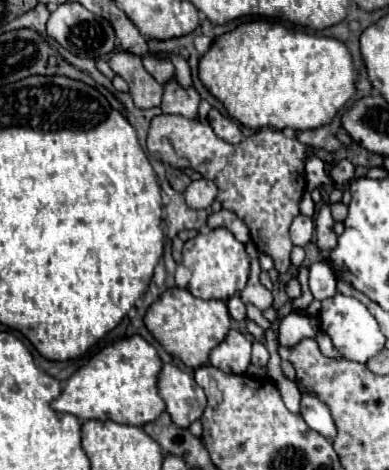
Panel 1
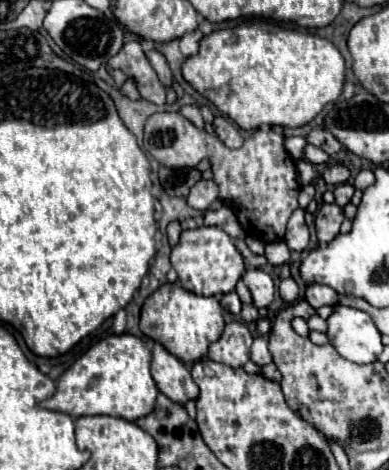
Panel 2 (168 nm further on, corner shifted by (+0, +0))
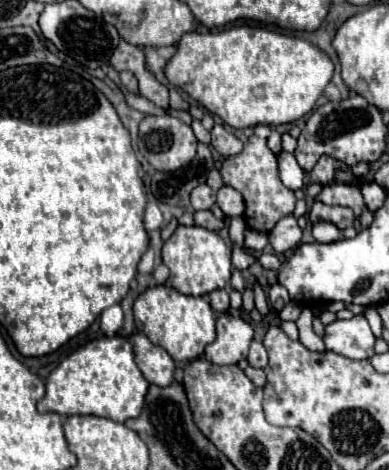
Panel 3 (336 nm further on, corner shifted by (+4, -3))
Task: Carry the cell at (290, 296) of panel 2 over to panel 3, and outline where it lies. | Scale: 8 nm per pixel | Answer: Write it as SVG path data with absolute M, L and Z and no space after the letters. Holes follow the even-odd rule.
M273 285L271 287L271 291L269 291L269 301L271 301L271 305L277 309L277 311L281 311L287 303L289 303L289 293L287 293L287 289L283 287L283 285Z

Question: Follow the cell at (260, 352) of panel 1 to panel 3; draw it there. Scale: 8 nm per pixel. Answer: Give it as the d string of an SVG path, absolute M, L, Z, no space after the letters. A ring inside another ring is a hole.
M253 341L251 343L247 359L249 359L251 367L261 367L263 369L267 365L267 351L265 351L265 347L263 347L261 341Z

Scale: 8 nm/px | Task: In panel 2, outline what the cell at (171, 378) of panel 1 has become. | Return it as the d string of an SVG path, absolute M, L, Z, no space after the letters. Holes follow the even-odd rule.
M161 344L153 346L153 362L151 362L151 376L165 396L169 396L177 404L187 404L189 400L197 400L199 388L193 382L189 370L169 354Z

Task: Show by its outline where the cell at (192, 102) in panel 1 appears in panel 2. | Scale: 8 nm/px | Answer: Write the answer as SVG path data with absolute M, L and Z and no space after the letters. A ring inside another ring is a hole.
M183 106L179 112L181 112L187 120L191 120L197 128L203 128L203 118L201 118L201 114L199 114L199 108L197 108L197 106Z

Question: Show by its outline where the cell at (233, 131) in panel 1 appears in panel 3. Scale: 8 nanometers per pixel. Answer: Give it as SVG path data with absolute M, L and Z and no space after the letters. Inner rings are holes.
M215 125L213 131L211 131L211 143L213 147L217 149L219 155L223 157L231 157L231 155L237 155L241 153L243 149L243 143L241 139L237 139L231 131L227 131L223 125Z

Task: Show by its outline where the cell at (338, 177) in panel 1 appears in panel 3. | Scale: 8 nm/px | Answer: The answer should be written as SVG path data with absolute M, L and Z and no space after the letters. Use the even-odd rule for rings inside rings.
M323 155L317 165L313 167L311 171L311 181L313 183L319 183L319 185L327 185L327 183L333 183L335 179L335 165L333 165L333 159Z

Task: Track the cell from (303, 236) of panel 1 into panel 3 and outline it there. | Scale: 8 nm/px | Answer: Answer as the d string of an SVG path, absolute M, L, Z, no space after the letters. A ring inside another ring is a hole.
M293 215L279 219L273 231L269 231L269 243L277 253L285 253L295 249L301 243L301 229Z

